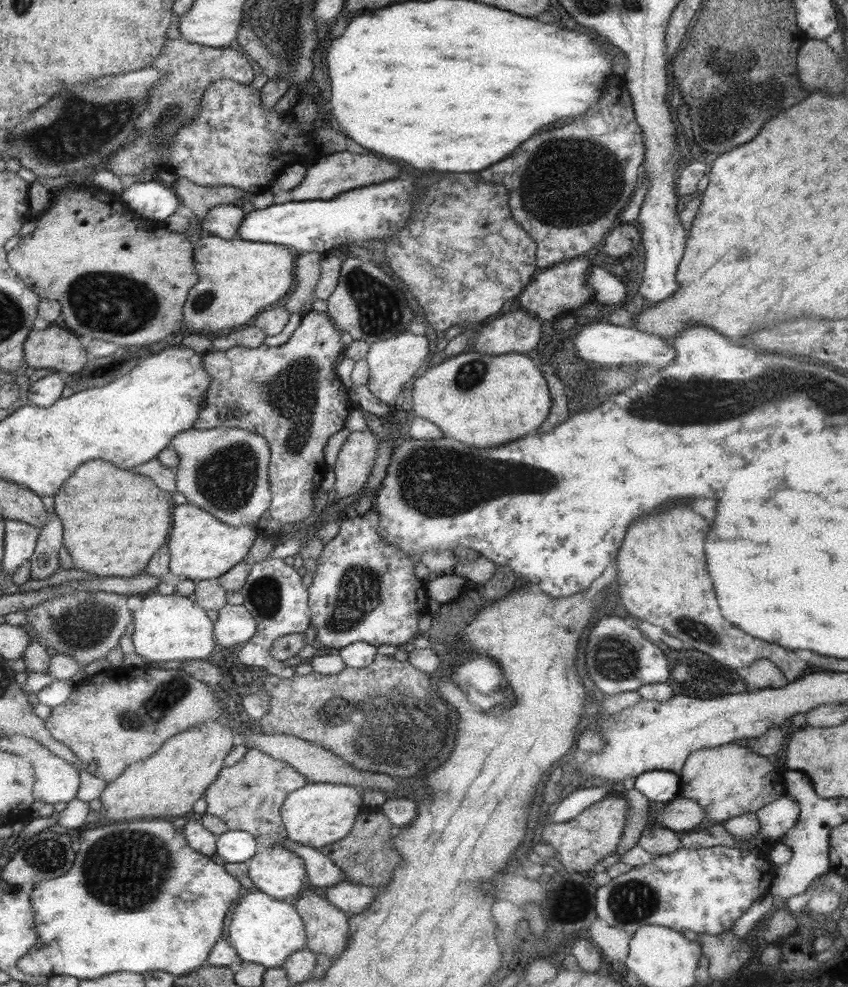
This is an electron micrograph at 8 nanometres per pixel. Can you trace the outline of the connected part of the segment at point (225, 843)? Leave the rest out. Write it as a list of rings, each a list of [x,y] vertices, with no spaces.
[[[227,829],[216,836],[214,855],[222,863],[245,863],[255,854],[255,846],[248,832]]]

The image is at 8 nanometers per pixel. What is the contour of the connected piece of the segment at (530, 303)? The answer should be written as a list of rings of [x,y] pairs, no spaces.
[[[584,255],[539,270],[533,282],[528,284],[525,292],[519,296],[523,310],[533,312],[538,319],[549,321],[561,314],[570,314],[570,310],[578,306],[588,306],[594,302],[592,292],[584,283],[586,268],[589,265],[591,265],[590,257]]]

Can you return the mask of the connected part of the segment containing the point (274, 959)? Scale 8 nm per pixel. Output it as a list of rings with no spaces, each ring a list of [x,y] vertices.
[[[253,890],[241,896],[229,917],[228,942],[243,963],[260,964],[265,968],[280,967],[292,952],[301,950],[307,943],[304,921],[291,901],[275,900]]]

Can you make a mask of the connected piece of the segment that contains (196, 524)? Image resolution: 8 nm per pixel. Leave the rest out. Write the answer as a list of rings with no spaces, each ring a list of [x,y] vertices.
[[[174,505],[172,512],[172,532],[169,535],[168,572],[190,581],[219,579],[231,567],[244,560],[253,544],[255,524],[233,527],[219,521],[211,513],[197,508],[197,505]]]

